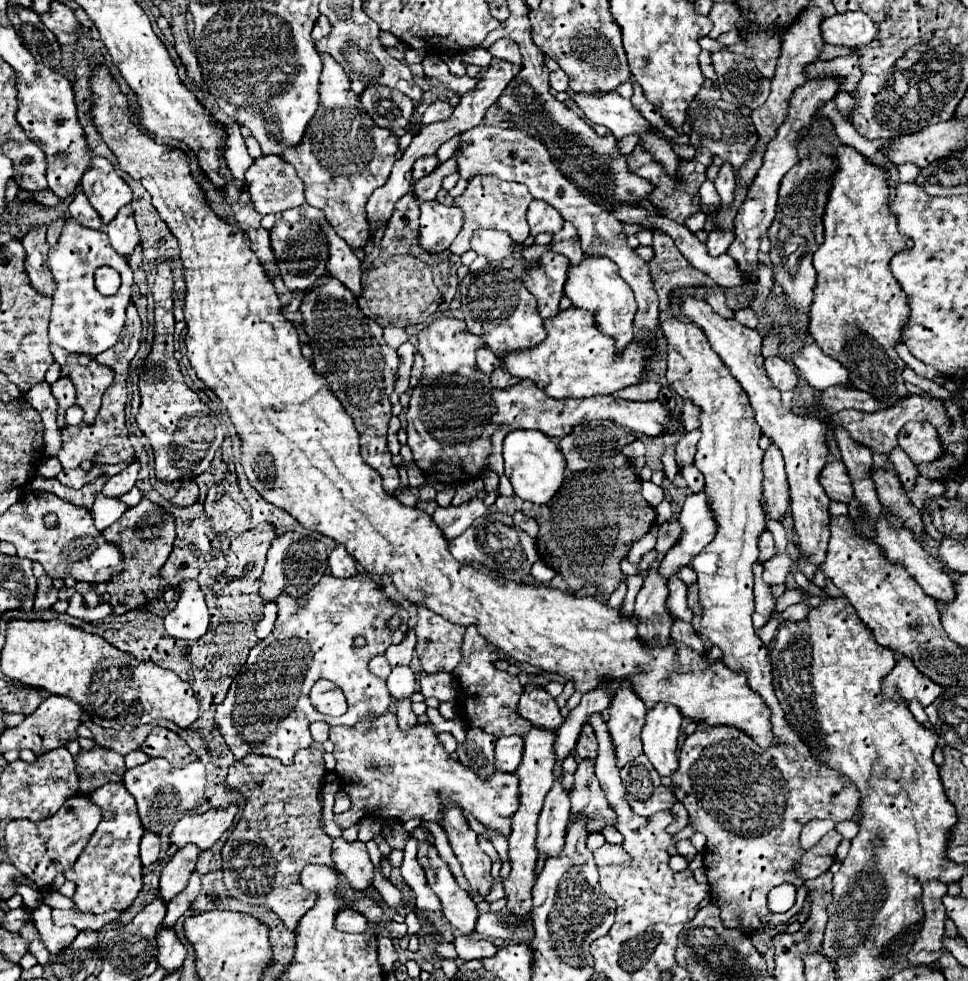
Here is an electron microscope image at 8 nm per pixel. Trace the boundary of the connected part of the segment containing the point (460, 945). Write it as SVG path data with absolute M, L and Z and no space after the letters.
M457 936L453 940L457 958L461 960L483 960L487 956L495 954L495 944L489 940L479 940L473 936Z

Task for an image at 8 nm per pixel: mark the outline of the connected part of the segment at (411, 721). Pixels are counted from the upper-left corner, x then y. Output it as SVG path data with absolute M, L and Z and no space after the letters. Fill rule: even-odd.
M399 700L395 702L397 706L397 720L399 720L399 728L401 730L409 730L417 724L417 716L411 710L411 700Z

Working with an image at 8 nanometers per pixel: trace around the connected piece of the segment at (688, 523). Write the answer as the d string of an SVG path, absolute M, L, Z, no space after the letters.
M703 492L685 498L677 520L683 534L659 562L659 574L663 578L671 578L681 566L687 566L711 542L711 536L715 536L715 522L711 520L711 512L707 512L707 498Z

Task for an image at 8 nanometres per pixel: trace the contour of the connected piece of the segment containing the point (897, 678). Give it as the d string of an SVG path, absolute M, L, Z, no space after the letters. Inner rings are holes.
M907 658L897 660L891 674L883 679L882 688L888 697L898 694L903 702L911 704L913 700L919 700L921 706L929 706L943 692L939 684L927 680L927 676L923 676Z

